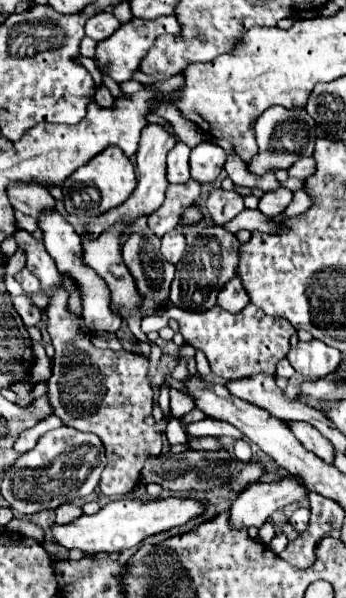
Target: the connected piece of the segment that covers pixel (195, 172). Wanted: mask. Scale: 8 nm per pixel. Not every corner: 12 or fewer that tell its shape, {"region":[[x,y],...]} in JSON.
{"region":[[198,143],[190,175],[198,183],[216,181],[226,153],[216,143]]}

